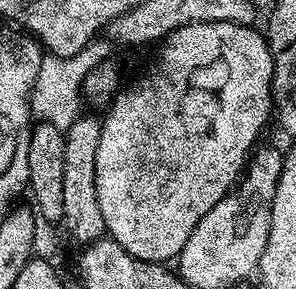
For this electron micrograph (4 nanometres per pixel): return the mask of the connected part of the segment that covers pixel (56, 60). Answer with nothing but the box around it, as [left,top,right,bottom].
[30,37,115,131]

